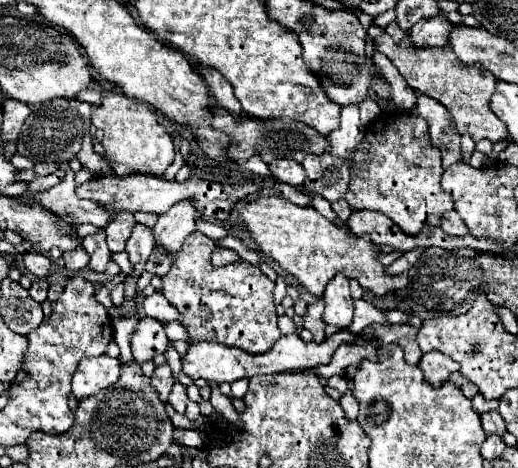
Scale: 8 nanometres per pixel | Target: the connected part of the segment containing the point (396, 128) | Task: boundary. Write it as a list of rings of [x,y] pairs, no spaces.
[[[394,113],[376,119],[366,127],[364,141],[350,159],[356,165],[346,193],[352,209],[380,211],[408,235],[418,235],[426,225],[440,225],[442,215],[454,209],[450,195],[440,185],[444,171],[440,151],[430,143],[428,125],[422,117]]]

